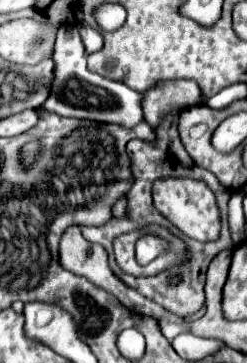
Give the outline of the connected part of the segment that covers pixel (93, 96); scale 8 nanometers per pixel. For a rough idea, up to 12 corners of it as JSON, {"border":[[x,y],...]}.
{"border":[[77,25],[55,41],[43,109],[135,127],[141,93],[91,73]]}

